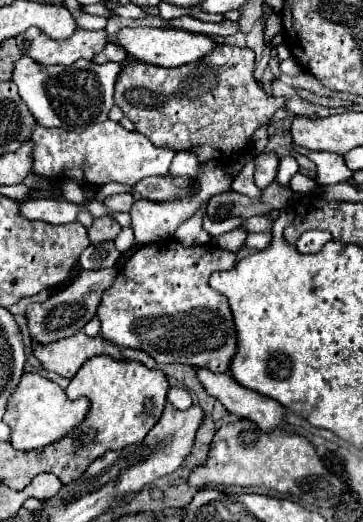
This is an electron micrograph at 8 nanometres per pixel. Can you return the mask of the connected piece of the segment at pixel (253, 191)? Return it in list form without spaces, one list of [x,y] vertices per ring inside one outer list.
[[[250,160],[250,164],[246,164],[244,170],[236,176],[236,180],[232,182],[232,190],[240,192],[240,194],[246,194],[246,196],[252,198],[252,200],[260,200],[262,190],[254,186],[254,178],[252,178],[252,160]]]

